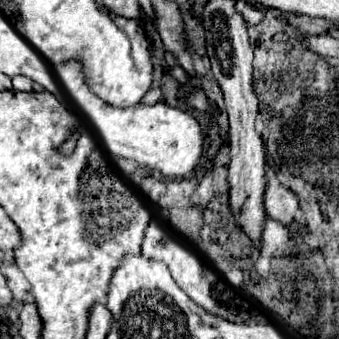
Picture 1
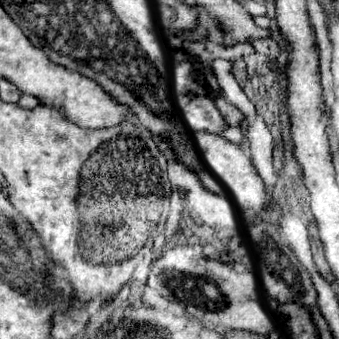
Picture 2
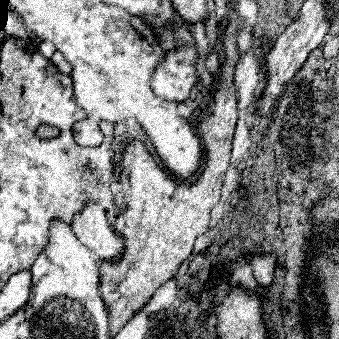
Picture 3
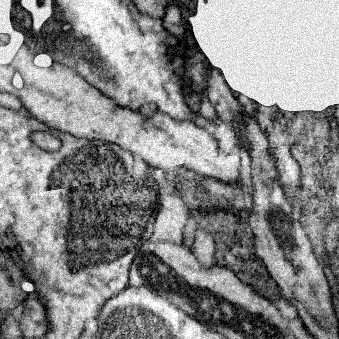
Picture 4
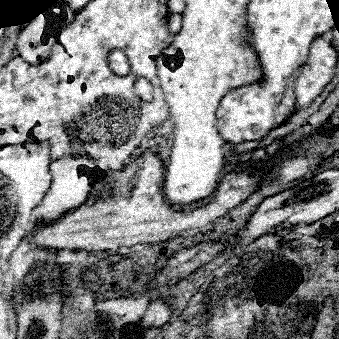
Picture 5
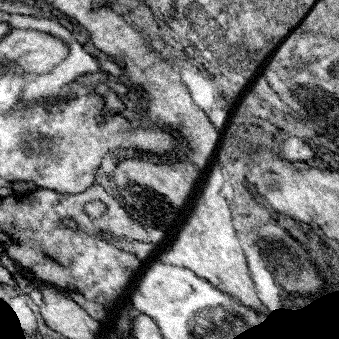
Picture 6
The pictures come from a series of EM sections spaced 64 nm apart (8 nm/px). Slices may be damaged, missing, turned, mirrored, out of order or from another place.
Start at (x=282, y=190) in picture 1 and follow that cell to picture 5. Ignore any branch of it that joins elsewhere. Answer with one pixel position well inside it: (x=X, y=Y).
(x=157, y=312)

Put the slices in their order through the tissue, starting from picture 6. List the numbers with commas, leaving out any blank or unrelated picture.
6, 3, 5, 1, 4, 2

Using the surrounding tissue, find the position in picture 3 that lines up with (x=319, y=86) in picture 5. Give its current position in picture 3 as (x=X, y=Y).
(x=201, y=0)

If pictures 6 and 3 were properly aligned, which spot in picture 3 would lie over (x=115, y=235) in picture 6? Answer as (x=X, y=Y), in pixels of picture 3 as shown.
(x=76, y=164)

